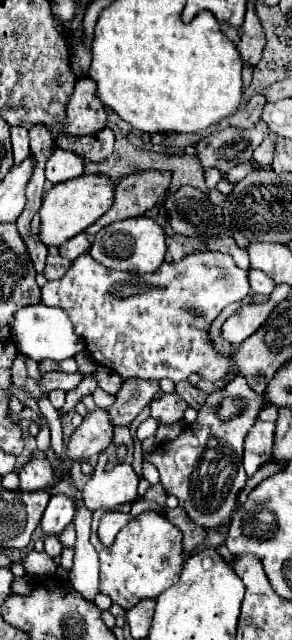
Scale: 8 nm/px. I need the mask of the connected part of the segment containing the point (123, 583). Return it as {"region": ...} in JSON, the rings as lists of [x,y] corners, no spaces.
{"region":[[[96,509],[94,511],[94,521],[92,521],[92,545],[96,547],[98,555],[100,555],[100,593],[108,595],[112,599],[112,603],[118,603],[122,609],[132,609],[138,601],[142,599],[156,599],[160,593],[164,593],[168,587],[172,587],[176,581],[178,581],[178,575],[180,575],[180,569],[182,569],[182,533],[180,529],[176,529],[164,513],[156,513],[152,509],[140,513],[138,517],[130,519],[130,523],[127,523],[122,527],[122,531],[118,533],[113,545],[106,547],[100,543],[98,539],[98,523],[100,519],[104,517],[104,513],[108,511],[118,511],[116,509]]]}

